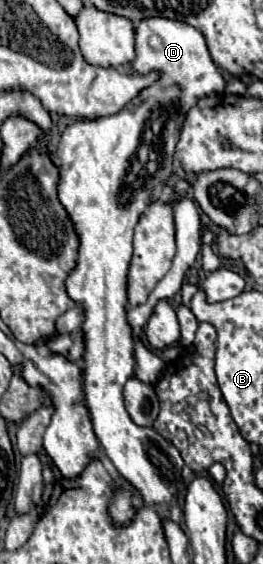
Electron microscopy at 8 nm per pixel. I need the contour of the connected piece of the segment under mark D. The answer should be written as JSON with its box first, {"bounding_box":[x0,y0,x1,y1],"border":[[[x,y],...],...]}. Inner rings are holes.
{"bounding_box":[53,17,225,511],"border":[[[153,17],[153,19],[141,19],[135,25],[135,59],[131,63],[133,75],[147,75],[151,71],[157,71],[159,77],[145,87],[133,101],[129,101],[123,111],[117,115],[107,115],[99,119],[77,119],[75,123],[67,125],[67,129],[61,133],[61,141],[57,151],[53,153],[53,161],[61,167],[61,179],[59,179],[59,201],[67,209],[81,245],[79,245],[79,259],[77,267],[71,271],[69,279],[65,281],[67,293],[73,301],[85,307],[85,321],[83,321],[83,333],[85,333],[85,399],[91,411],[91,421],[95,435],[101,443],[103,453],[111,459],[117,473],[141,495],[141,499],[147,505],[155,505],[163,511],[169,511],[173,497],[181,491],[181,469],[183,459],[179,451],[165,441],[157,431],[139,427],[131,421],[129,413],[123,405],[123,387],[127,379],[133,375],[131,367],[127,367],[127,355],[133,355],[133,339],[131,329],[127,325],[125,317],[125,305],[127,305],[127,269],[133,253],[133,229],[147,209],[147,205],[157,199],[155,189],[161,189],[171,171],[173,171],[173,149],[179,139],[181,123],[185,121],[185,115],[197,99],[205,95],[221,95],[225,89],[225,81],[221,73],[217,71],[209,49],[205,45],[205,37],[195,27],[165,19],[165,17]],[[145,141],[145,159],[139,155]]]}

